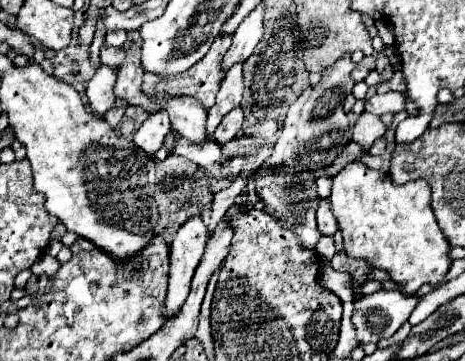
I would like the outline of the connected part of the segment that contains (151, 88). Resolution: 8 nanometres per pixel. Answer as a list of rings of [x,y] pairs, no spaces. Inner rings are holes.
[[[219,35],[219,37],[213,41],[209,53],[207,53],[199,63],[195,63],[195,65],[189,67],[187,71],[177,73],[177,75],[171,75],[171,77],[163,77],[163,75],[157,75],[157,73],[143,73],[141,91],[143,91],[145,95],[155,95],[157,91],[167,91],[167,93],[171,93],[171,95],[191,95],[191,97],[199,99],[199,101],[203,103],[203,107],[209,111],[211,105],[213,105],[213,101],[215,101],[215,95],[217,95],[217,91],[219,91],[219,85],[221,85],[221,73],[223,73],[221,63],[223,63],[223,55],[225,55],[225,51],[231,47],[231,44],[231,35]]]

